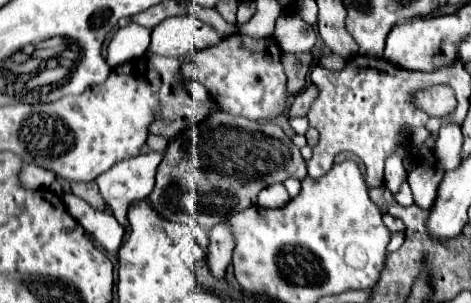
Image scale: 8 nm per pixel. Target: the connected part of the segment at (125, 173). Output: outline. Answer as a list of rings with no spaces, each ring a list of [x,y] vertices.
[[[150,151],[146,155],[122,159],[114,167],[96,177],[100,195],[112,207],[114,217],[126,227],[126,231],[130,231],[130,225],[126,219],[128,211],[124,209],[124,205],[148,197],[148,193],[154,187],[154,175],[160,161],[162,153]]]

